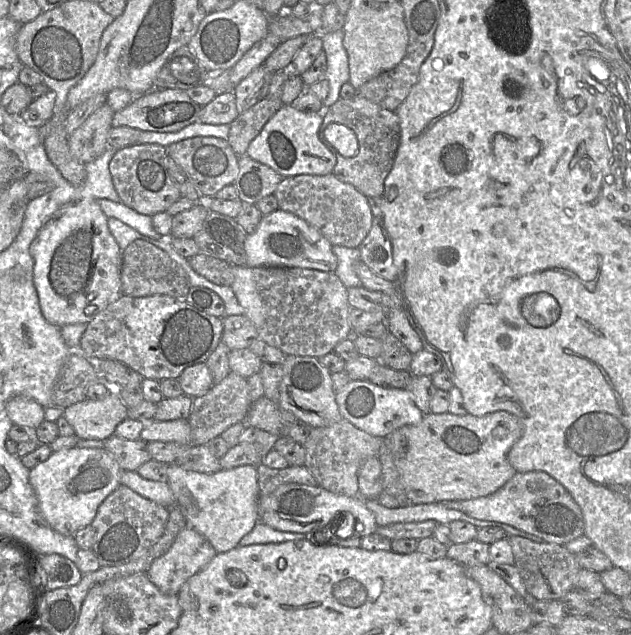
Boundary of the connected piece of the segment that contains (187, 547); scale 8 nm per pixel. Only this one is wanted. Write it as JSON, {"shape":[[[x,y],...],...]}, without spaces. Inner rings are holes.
{"shape":[[[186,526],[177,534],[167,552],[151,563],[146,574],[162,593],[177,595],[183,584],[216,554],[206,537]]]}

